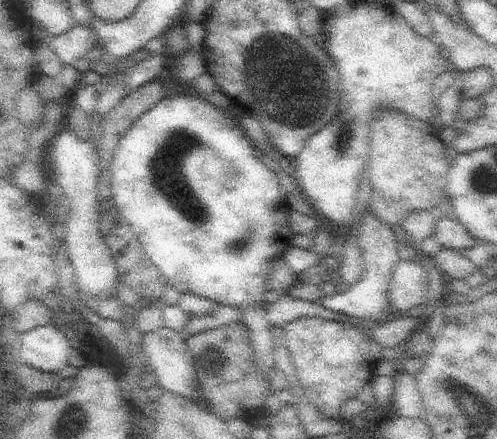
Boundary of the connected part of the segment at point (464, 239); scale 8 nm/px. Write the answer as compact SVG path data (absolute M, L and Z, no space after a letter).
M447 211L444 217L437 220L433 237L440 246L460 252L478 244L474 236L455 217L447 215Z

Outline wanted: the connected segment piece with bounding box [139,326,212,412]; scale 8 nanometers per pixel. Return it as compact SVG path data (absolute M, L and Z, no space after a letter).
M162 326L154 332L148 332L148 334L141 335L142 348L144 354L146 354L147 369L152 371L158 377L158 384L170 392L176 392L188 400L192 400L194 404L201 406L204 410L212 412L210 404L204 402L204 394L200 390L200 384L198 384L198 374L196 373L196 362L192 357L188 344L186 344L186 337L181 332L176 332L170 328Z

